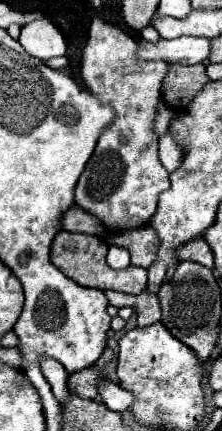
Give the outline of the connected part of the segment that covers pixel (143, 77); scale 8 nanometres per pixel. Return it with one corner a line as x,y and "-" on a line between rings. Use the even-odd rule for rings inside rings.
101,18
91,22
89,40
83,48
81,76
101,104
113,106
115,120
99,136
97,148
75,188
75,204
93,212
111,232
149,224
157,212
159,194
169,188
167,170
157,156
157,134
153,130
167,62
141,60
137,50
137,40
121,28

